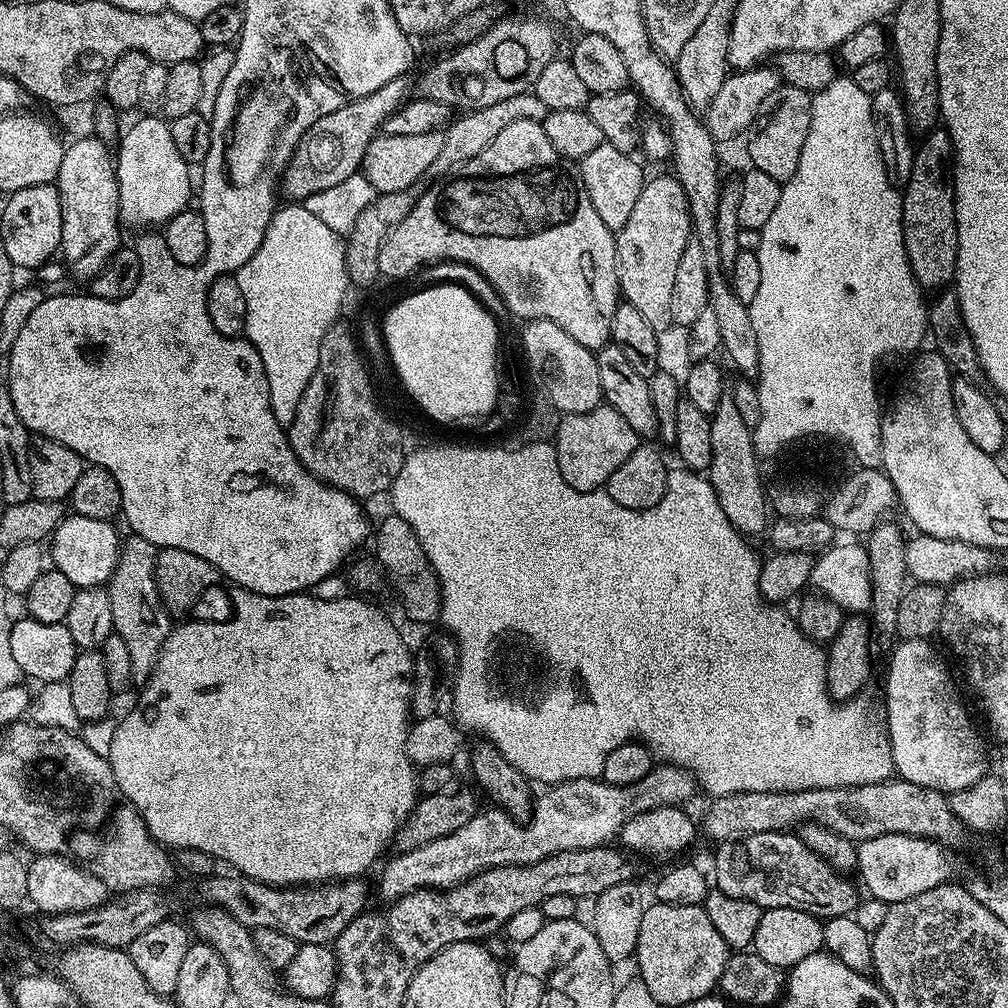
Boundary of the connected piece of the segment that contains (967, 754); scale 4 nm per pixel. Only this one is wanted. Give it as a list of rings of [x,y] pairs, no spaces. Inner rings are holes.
[[[900,640],[888,660],[888,681],[884,684],[884,712],[888,715],[886,735],[892,747],[895,775],[906,782],[933,788],[945,794],[974,786],[989,771],[988,748],[972,721],[966,705],[956,693],[948,664],[931,648],[928,640]]]

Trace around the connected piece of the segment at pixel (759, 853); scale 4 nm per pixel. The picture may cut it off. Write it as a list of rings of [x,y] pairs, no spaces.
[[[791,831],[741,836],[739,840],[725,840],[717,848],[720,849],[716,852],[715,887],[734,898],[746,898],[762,909],[806,910],[806,914],[826,921],[835,916],[853,915],[862,899],[845,873],[814,854]]]

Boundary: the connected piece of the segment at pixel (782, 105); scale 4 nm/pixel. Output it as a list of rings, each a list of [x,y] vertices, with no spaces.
[[[784,84],[774,90],[774,94],[770,94],[762,106],[758,106],[758,114],[746,133],[751,167],[762,170],[762,174],[770,174],[770,178],[781,182],[789,180],[794,170],[798,170],[798,158],[802,158],[806,134],[810,134],[812,97],[811,92],[796,88],[793,84]]]

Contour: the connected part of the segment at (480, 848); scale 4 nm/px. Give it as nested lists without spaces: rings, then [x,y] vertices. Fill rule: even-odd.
[[[661,763],[638,782],[626,786],[593,778],[567,780],[541,792],[544,793],[535,797],[526,822],[492,806],[489,812],[477,811],[470,822],[454,830],[454,834],[446,834],[446,838],[434,838],[434,842],[426,842],[426,846],[393,855],[393,860],[380,872],[381,898],[384,902],[401,900],[411,892],[443,890],[465,884],[470,877],[488,868],[526,866],[559,852],[599,848],[615,841],[620,828],[630,822],[630,818],[651,808],[683,805],[683,800],[698,792],[698,785],[692,779],[692,773],[685,768]]]

